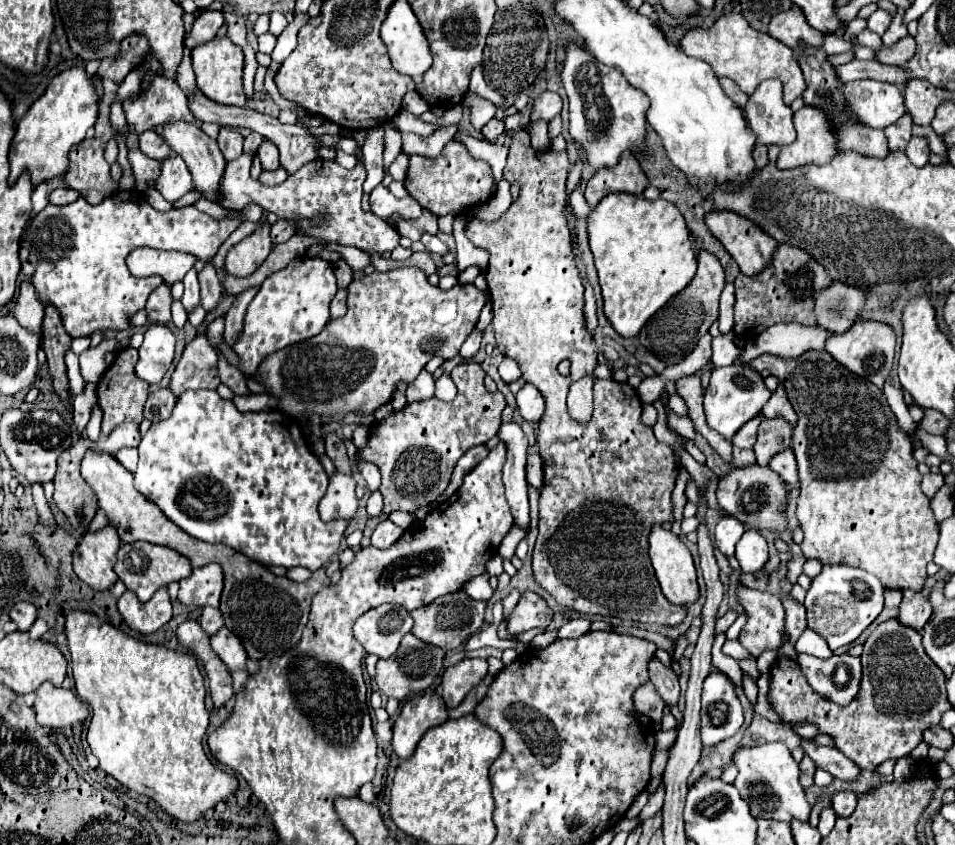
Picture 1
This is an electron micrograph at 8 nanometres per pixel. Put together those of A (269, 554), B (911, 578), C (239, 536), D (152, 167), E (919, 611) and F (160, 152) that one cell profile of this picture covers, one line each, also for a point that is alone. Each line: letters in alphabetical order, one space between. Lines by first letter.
A C
B
D
E
F

